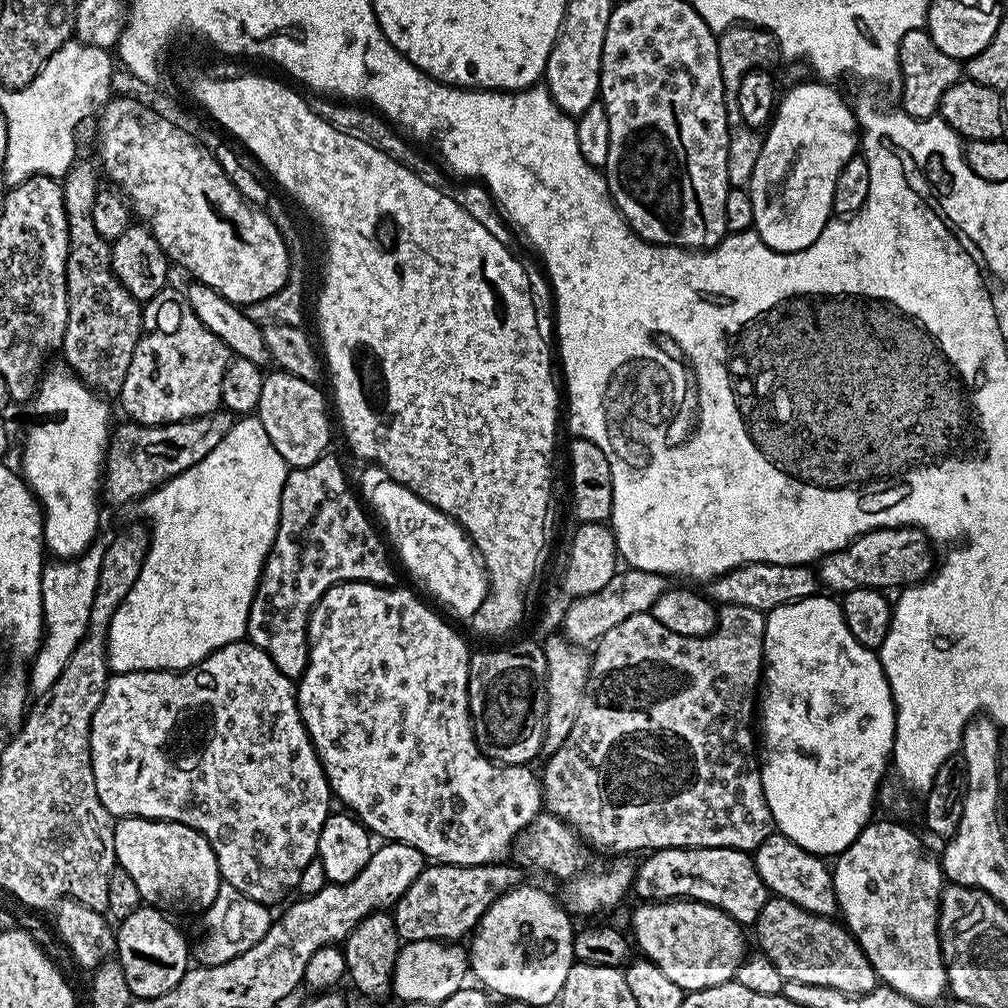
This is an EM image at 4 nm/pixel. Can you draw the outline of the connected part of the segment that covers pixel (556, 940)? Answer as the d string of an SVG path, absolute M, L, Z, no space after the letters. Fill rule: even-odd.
M511 888L506 894L486 910L486 914L471 933L472 948L470 947L470 972L477 976L489 993L497 992L500 996L509 996L512 1000L521 1000L524 1004L552 1004L560 999L562 982L566 982L566 974L570 974L574 963L572 954L572 920L567 907L558 902L548 892L540 888Z

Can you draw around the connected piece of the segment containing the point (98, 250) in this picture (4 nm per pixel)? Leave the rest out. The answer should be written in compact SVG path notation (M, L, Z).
M73 163L62 180L64 209L68 215L68 317L62 357L69 364L65 365L73 376L93 392L112 398L122 390L122 382L126 382L126 370L130 370L134 350L140 341L142 304L120 285L119 278L112 273L109 241L94 230L94 222L90 218L90 209L98 191L97 169L80 163Z

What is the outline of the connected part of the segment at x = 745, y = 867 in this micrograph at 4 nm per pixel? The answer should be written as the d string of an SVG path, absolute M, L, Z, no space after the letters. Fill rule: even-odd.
M658 848L649 851L643 857L640 868L635 869L631 891L636 892L640 902L667 902L670 900L696 900L699 904L709 904L721 908L728 916L732 916L742 926L755 925L758 914L762 914L762 906L770 899L768 888L756 869L756 861L749 853L740 852L736 848Z

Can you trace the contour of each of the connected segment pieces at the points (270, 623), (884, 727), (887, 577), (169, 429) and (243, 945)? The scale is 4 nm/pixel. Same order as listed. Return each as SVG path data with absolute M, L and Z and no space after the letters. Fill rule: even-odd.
M326 454L322 458L318 458L318 462L314 462L305 468L294 468L289 471L284 489L282 490L282 498L280 499L280 523L277 526L276 537L273 540L272 548L269 550L268 557L264 560L264 568L260 571L260 581L256 586L256 593L252 599L250 606L250 614L248 615L248 631L247 639L254 646L262 649L267 656L272 659L274 666L278 666L278 670L282 670L282 674L286 674L293 680L299 681L300 676L306 670L308 665L308 615L311 614L313 606L322 598L322 594L326 594L326 590L330 590L330 586L341 584L347 580L354 582L370 582L371 584L391 585L392 580L392 564L388 561L389 549L386 547L385 541L382 539L381 533L372 529L373 521L370 519L369 513L360 509L360 504L356 501L354 493L348 489L348 480L344 477L344 468L340 465L340 460L333 454Z
M817 594L810 598L802 598L793 604L783 604L767 613L764 621L764 667L762 669L762 699L758 708L758 728L764 731L762 736L762 763L760 777L762 790L766 794L766 802L770 806L772 823L778 829L779 835L790 838L807 852L821 858L835 858L848 849L848 846L858 838L864 825L873 819L872 803L878 800L878 793L885 783L884 771L889 771L896 733L896 703L892 701L892 691L888 679L880 665L879 655L873 649L862 646L854 634L850 634L850 626L846 626L844 609L832 600L828 594Z
M875 528L851 540L845 548L829 551L823 557L825 560L818 564L818 580L832 594L843 594L859 588L900 590L927 581L932 575L934 560L932 564L931 547L933 545L921 528Z
M227 410L209 412L206 416L196 416L193 420L179 420L173 424L137 424L135 422L117 423L104 454L102 473L102 500L108 504L132 504L143 501L144 497L172 480L178 474L190 470L226 434L230 434L234 423L233 413Z
M221 883L218 890L218 898L203 913L204 928L208 933L204 936L204 944L195 945L194 956L201 965L218 966L233 961L239 954L256 945L269 932L274 923L274 916L270 914L271 909L262 903L254 902L246 897L240 890L236 890L229 883Z

